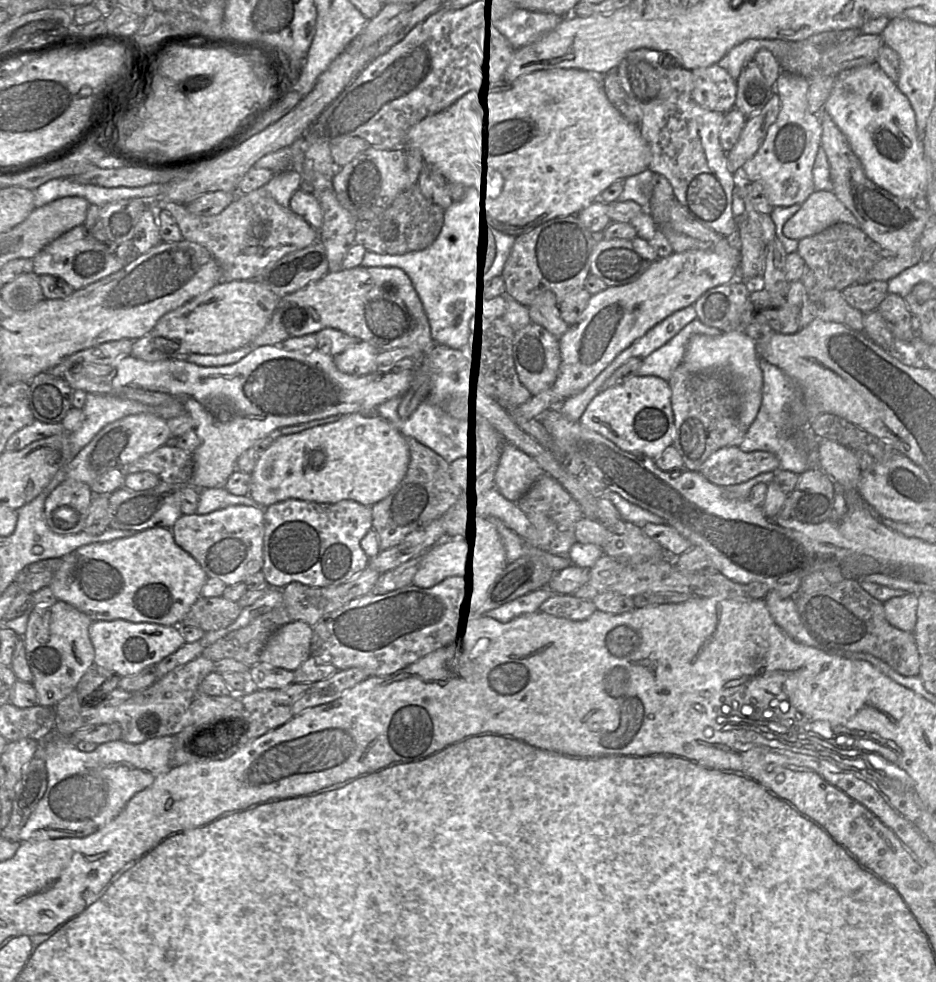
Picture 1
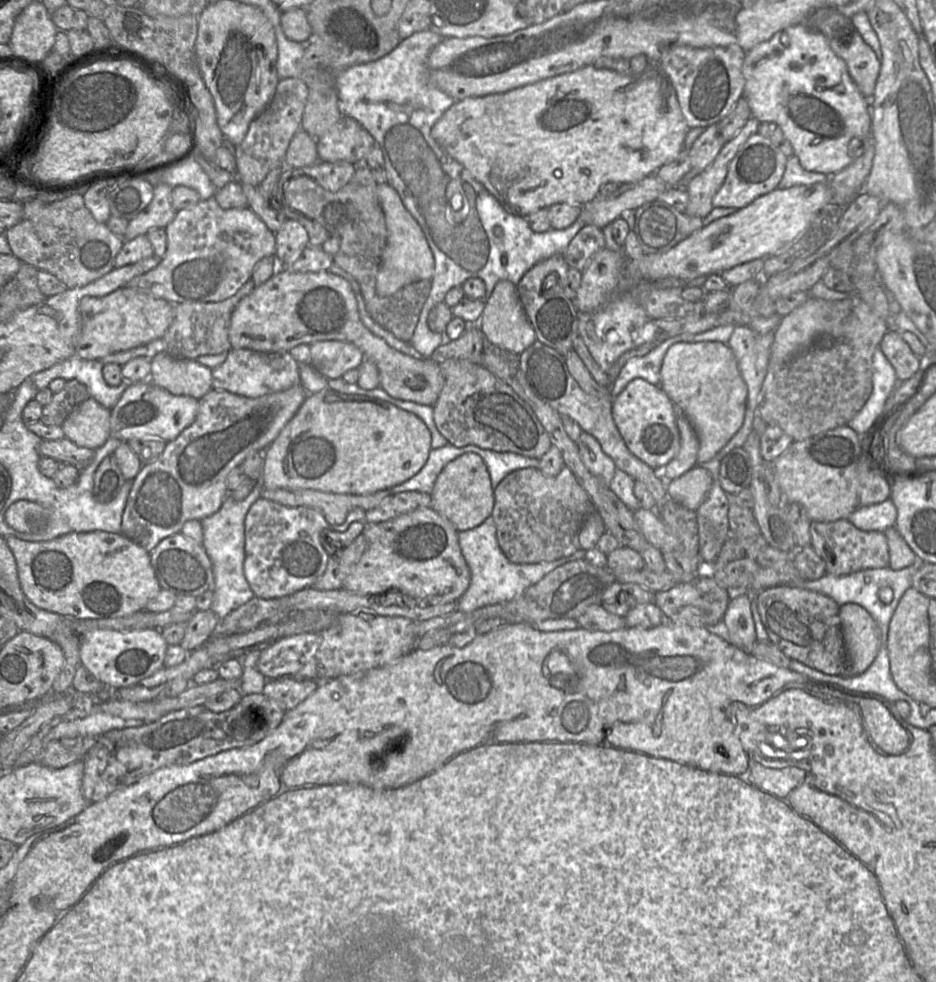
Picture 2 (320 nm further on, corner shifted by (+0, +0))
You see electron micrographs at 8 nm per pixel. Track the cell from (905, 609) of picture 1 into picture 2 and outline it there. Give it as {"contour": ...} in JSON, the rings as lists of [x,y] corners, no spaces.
{"contour":[[[860,605],[840,606],[839,616],[847,653],[847,668],[839,676],[857,676],[873,663],[880,648],[879,629],[872,616]]]}

